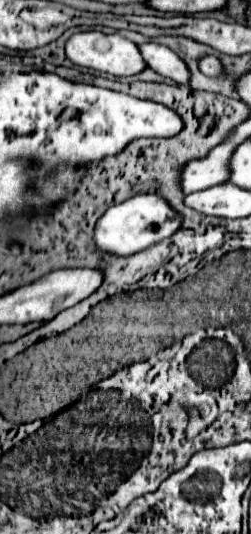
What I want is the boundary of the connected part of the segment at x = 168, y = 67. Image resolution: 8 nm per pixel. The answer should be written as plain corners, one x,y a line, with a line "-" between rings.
154,43
140,45
140,51
150,69
154,69
156,73
160,73
180,85
188,85
190,69
174,51
170,51
164,45
154,45

